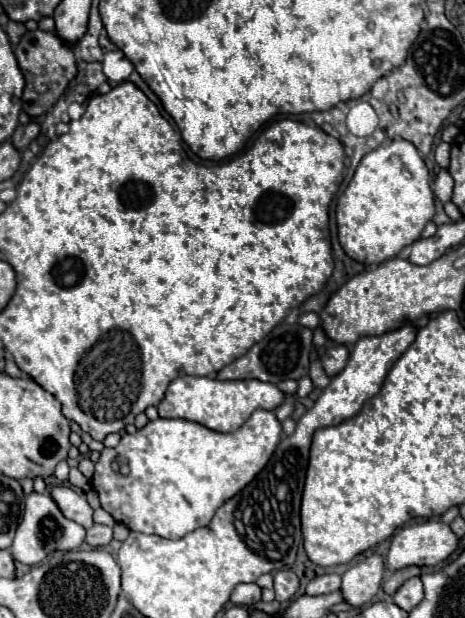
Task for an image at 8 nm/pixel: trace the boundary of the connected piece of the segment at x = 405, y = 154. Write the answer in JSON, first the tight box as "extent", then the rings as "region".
{"extent":[335,140,435,266],"region":[[[393,140],[363,156],[353,180],[339,196],[335,208],[337,238],[349,258],[375,266],[395,258],[405,246],[419,240],[433,214],[435,196],[423,158],[411,142]]]}

